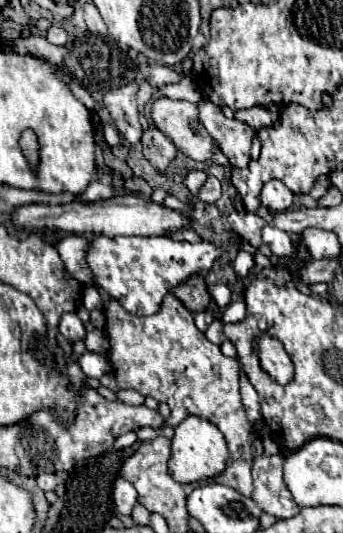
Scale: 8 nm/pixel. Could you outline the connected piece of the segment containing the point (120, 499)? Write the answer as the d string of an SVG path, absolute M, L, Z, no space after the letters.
M118 477L114 483L114 503L120 515L130 515L132 507L136 505L136 489L130 481L126 481L124 477Z

